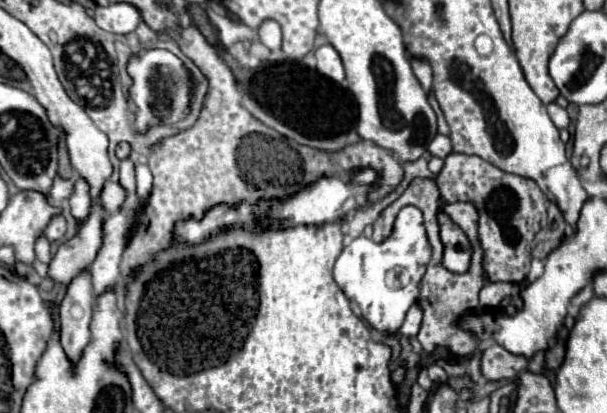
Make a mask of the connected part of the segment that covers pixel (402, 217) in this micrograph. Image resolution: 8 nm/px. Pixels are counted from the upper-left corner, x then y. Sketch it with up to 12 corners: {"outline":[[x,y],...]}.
{"outline":[[422,211],[386,241],[356,237],[334,279],[380,333],[396,333],[430,261]]}

